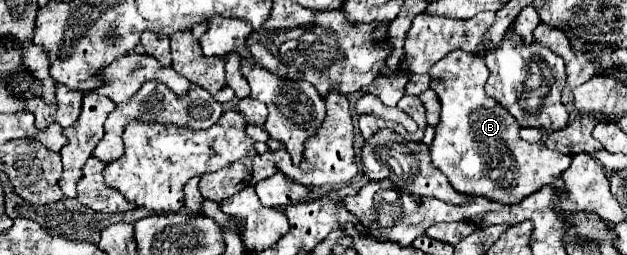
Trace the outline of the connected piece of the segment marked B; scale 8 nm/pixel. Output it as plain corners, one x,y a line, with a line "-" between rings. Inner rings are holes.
456,50
435,63
429,76
430,89
438,93
442,103
430,157
456,191
516,205
544,185
564,189
562,173
570,167
572,157
548,149
544,141
526,143
520,139
520,123
484,91
488,67
483,58

